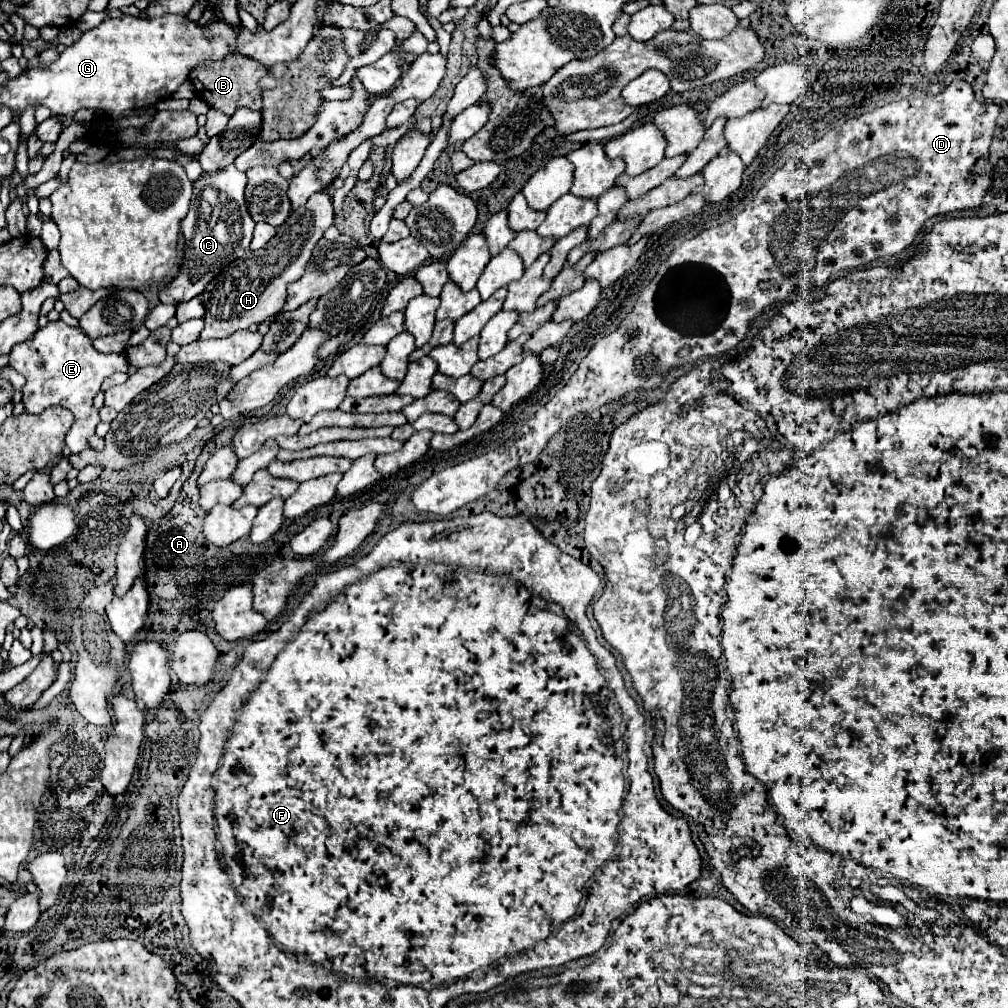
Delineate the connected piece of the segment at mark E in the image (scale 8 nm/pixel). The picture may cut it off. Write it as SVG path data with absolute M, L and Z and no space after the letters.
M62 319L50 321L44 329L36 331L32 339L18 343L10 351L10 363L26 377L22 397L26 413L42 413L52 405L62 405L74 413L74 427L66 435L66 445L72 453L90 449L88 439L94 435L94 429L100 423L98 409L92 405L92 399L100 391L102 381L116 371L128 371L128 361L124 355L106 355L96 351L80 327L72 327Z

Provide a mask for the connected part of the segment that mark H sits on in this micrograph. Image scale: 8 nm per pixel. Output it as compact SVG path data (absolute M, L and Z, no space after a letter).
M332 183L322 187L322 191L316 191L304 207L292 211L290 219L278 227L278 233L272 237L272 241L266 243L264 249L248 251L244 257L238 257L206 285L200 295L202 305L206 307L200 339L222 339L238 329L248 329L250 325L276 315L284 307L286 285L304 275L304 267L312 255L314 245L334 223L332 199L328 191L330 187Z

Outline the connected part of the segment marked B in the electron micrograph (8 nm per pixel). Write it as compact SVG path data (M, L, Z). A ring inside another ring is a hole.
M234 51L234 55L226 55L226 59L202 63L202 67L190 71L188 79L200 99L204 99L210 107L220 109L228 117L232 117L238 107L262 111L262 89L258 87L258 83L266 73L268 69L262 67L262 63L258 63L256 59L246 59L246 55L238 55L238 51Z

